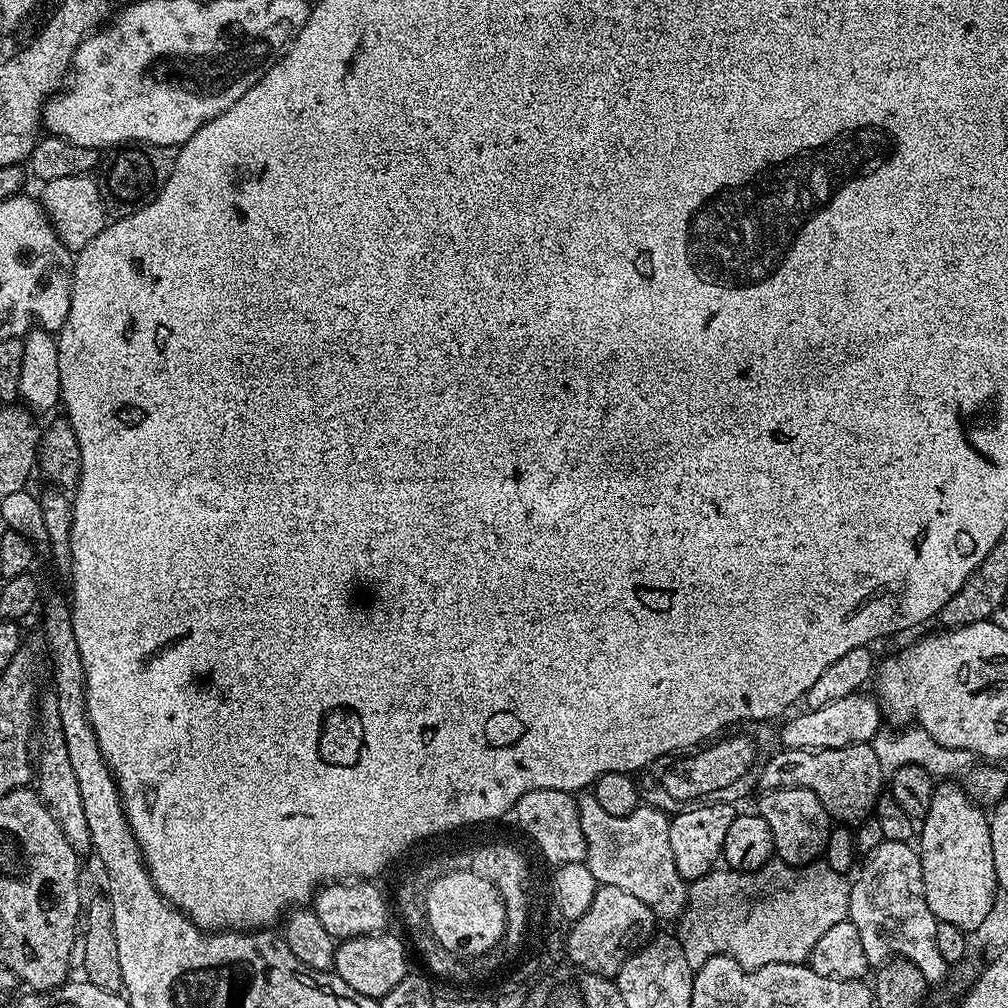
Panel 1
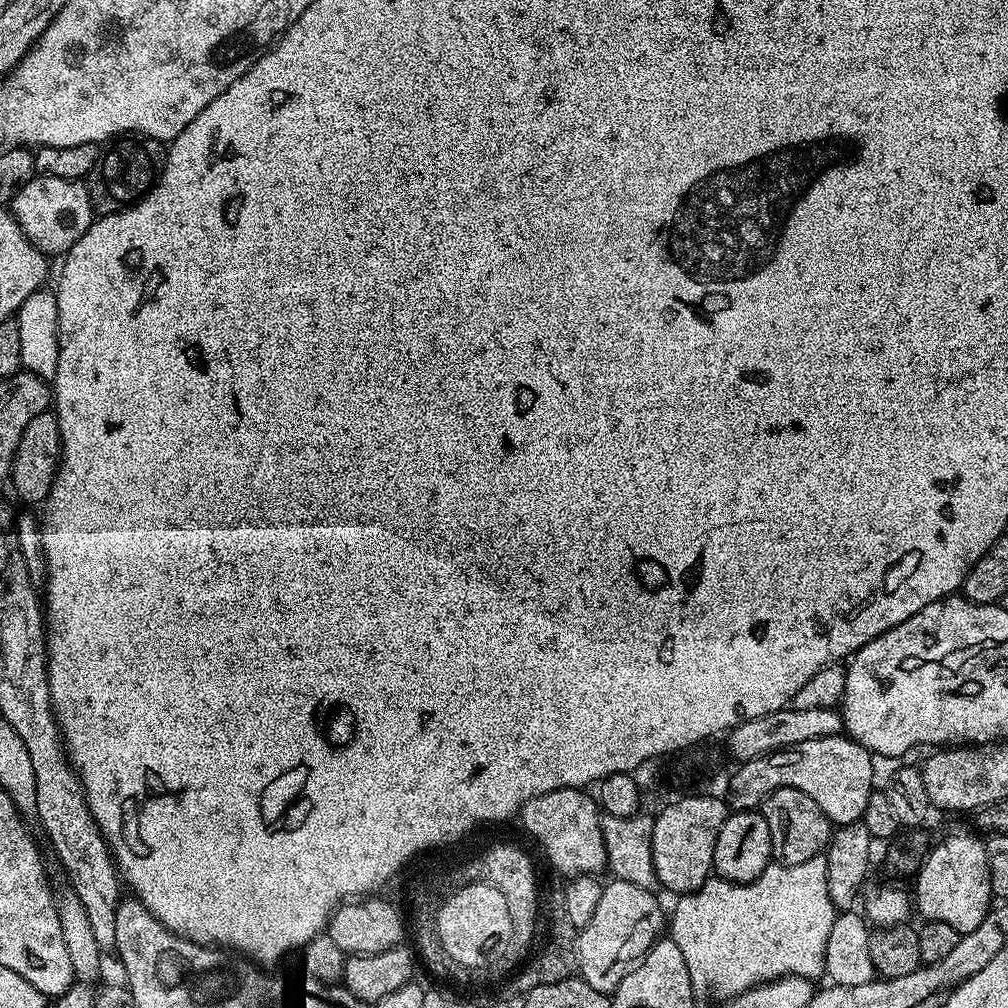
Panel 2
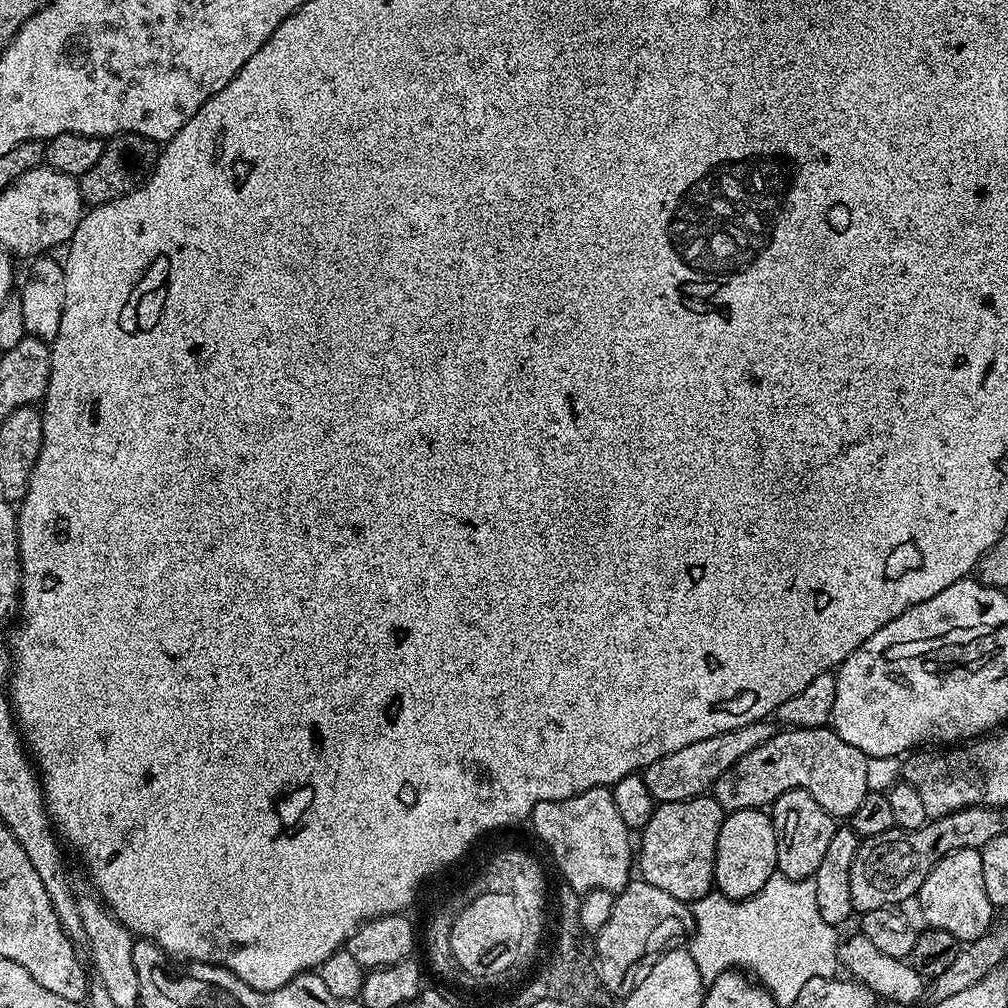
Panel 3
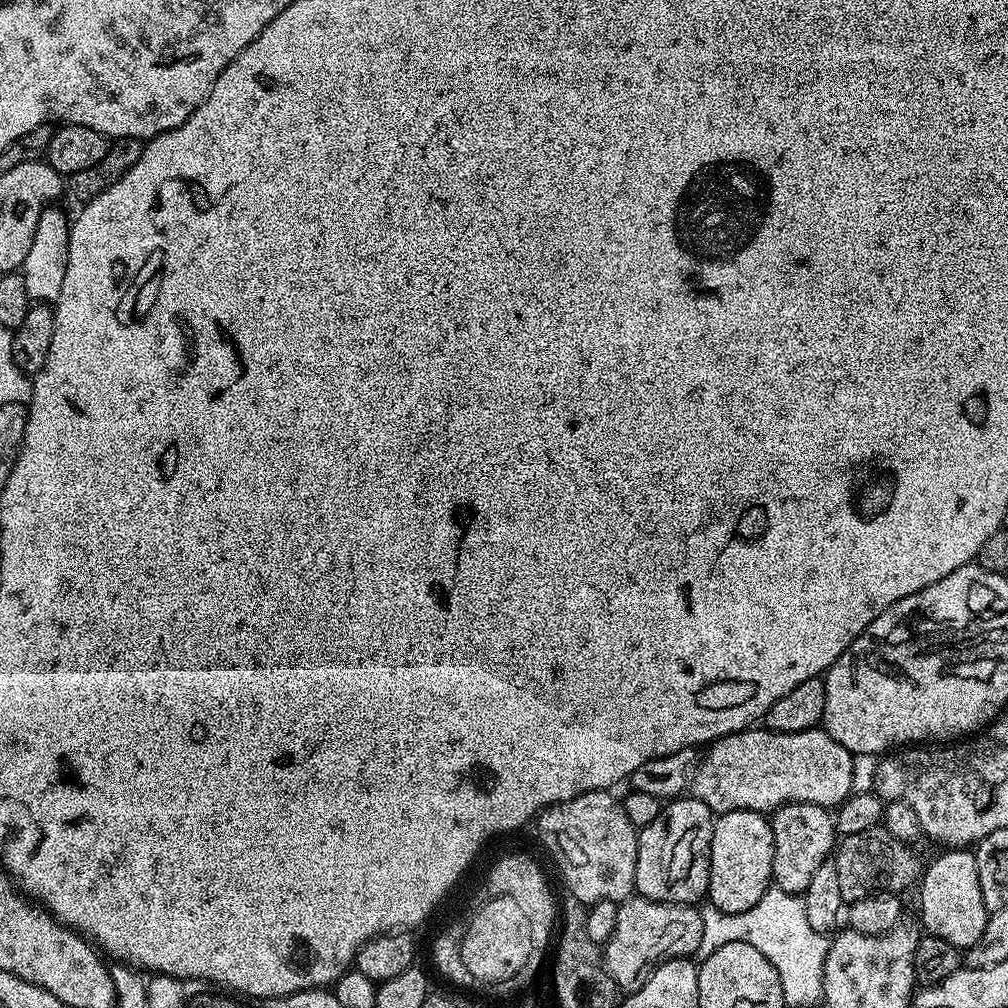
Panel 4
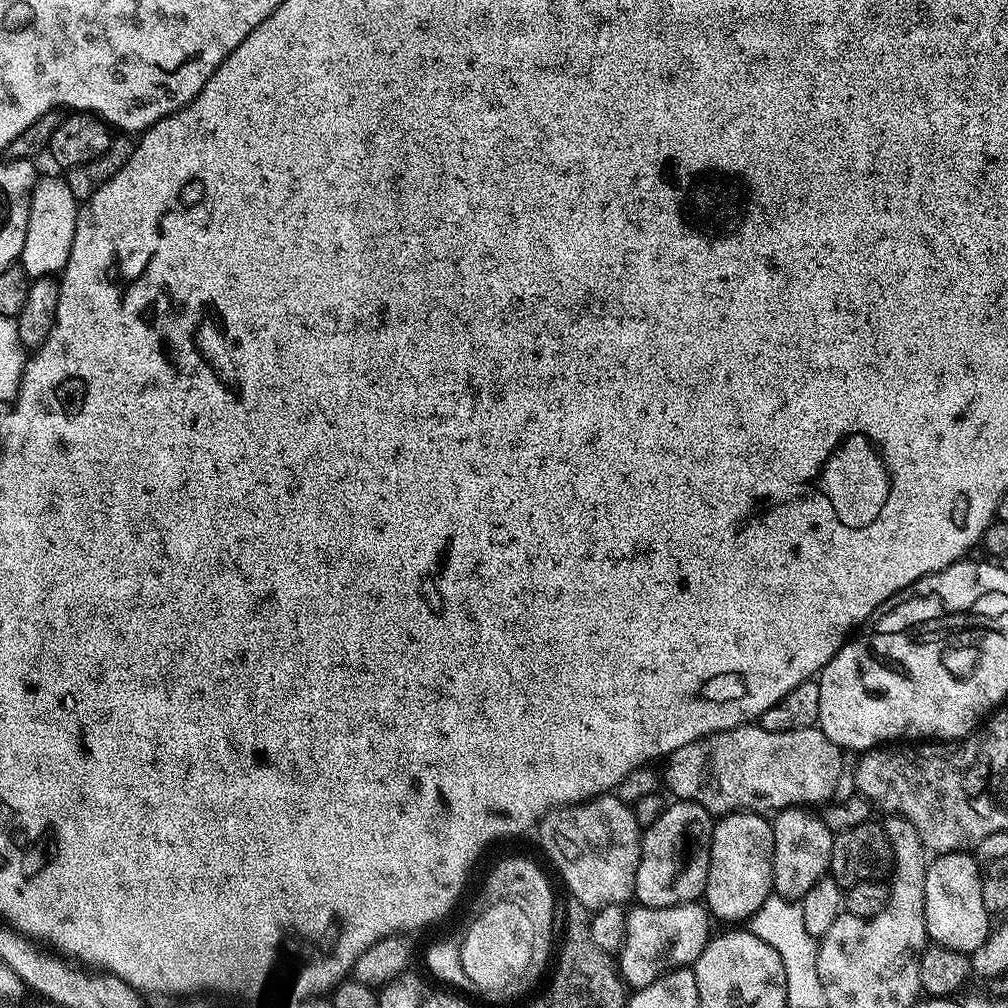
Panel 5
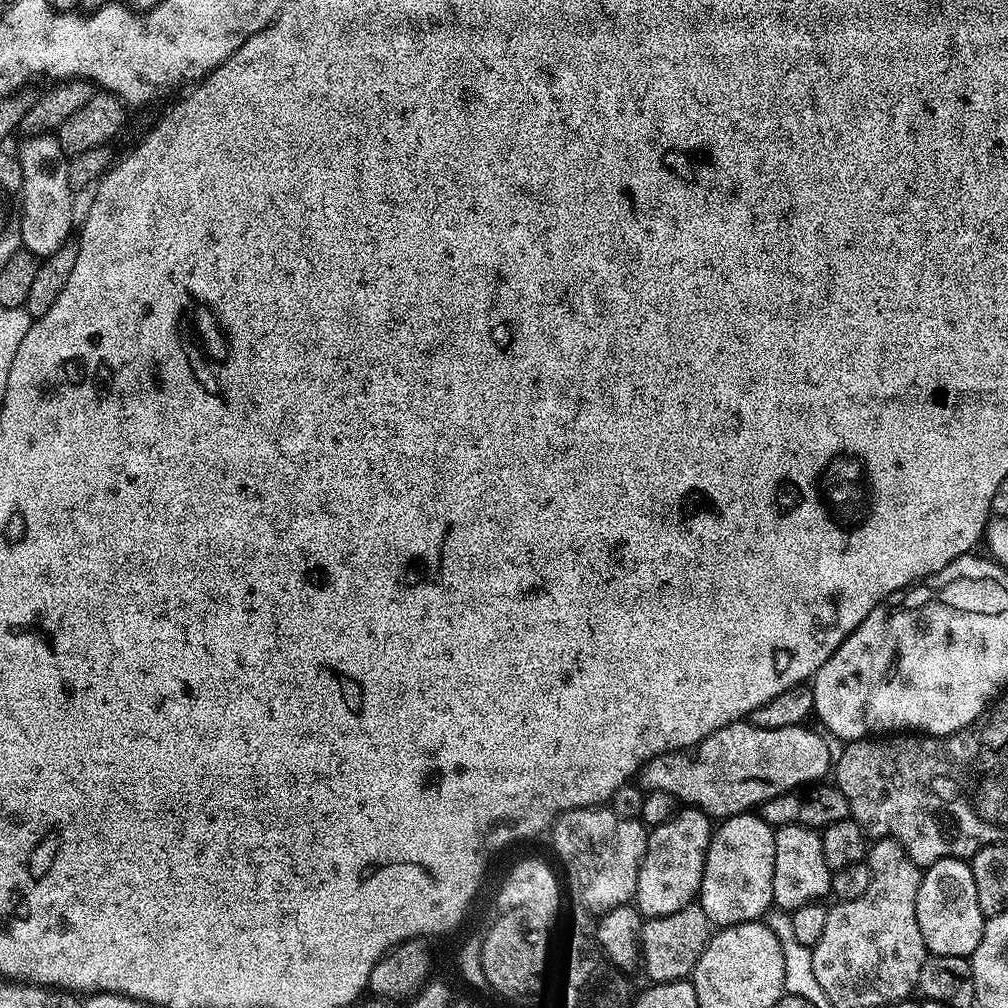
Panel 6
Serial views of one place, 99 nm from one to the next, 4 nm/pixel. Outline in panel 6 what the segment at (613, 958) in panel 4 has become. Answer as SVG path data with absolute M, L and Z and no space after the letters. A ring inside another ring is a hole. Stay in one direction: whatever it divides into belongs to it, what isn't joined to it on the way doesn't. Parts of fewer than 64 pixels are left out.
M699 903L687 904L682 910L665 916L653 916L643 921L640 930L642 969L652 984L665 984L691 977L708 939L714 935L714 925L706 918Z

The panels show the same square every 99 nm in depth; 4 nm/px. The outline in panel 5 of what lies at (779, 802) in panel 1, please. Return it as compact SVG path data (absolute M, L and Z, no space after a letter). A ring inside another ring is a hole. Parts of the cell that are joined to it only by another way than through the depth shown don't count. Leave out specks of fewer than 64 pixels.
M804 806L782 808L771 821L774 834L774 854L772 855L772 890L784 900L800 901L819 880L829 875L832 837L826 822L815 811Z

